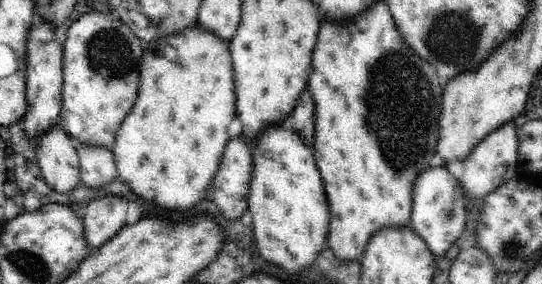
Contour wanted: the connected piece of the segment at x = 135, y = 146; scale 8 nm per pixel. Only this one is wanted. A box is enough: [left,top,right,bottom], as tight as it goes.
[113,23,236,211]

